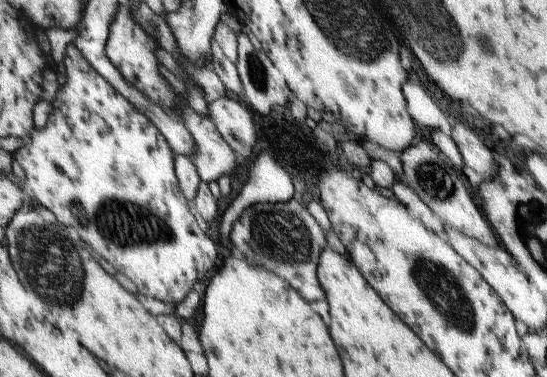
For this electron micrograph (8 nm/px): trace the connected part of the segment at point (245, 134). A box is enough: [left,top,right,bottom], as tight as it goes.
[208,96,256,157]

